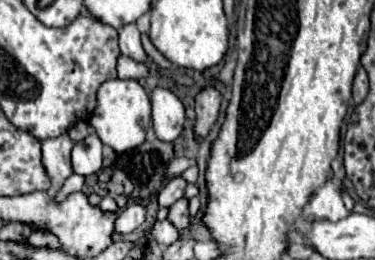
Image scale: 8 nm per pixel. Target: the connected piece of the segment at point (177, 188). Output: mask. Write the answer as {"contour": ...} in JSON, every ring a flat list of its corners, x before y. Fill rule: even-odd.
{"contour":[[174,177,170,179,158,193,158,207,170,207,172,203,176,203,182,195,184,195,184,187,186,187,186,181,182,177]]}

